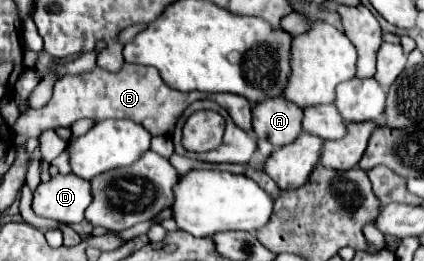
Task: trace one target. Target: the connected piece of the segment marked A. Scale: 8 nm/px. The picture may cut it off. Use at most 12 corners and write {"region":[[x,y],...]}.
{"region":[[281,97],[253,107],[253,131],[273,147],[303,131],[303,111]]}

